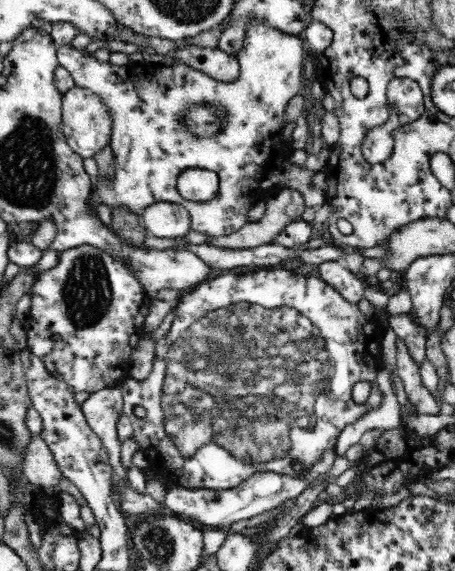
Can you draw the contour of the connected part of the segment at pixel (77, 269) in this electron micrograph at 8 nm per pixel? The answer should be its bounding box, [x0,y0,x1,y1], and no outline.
[21,245,150,394]

